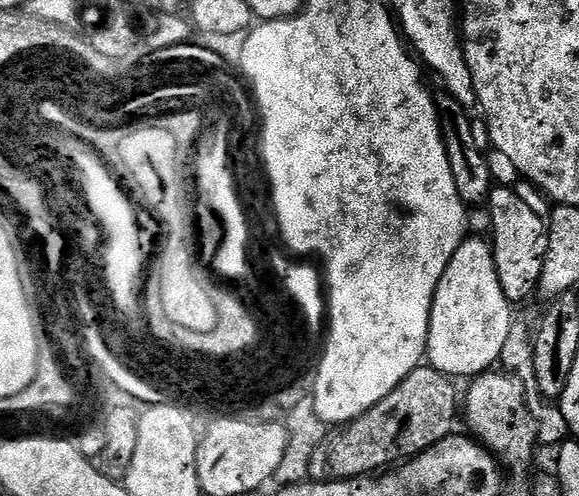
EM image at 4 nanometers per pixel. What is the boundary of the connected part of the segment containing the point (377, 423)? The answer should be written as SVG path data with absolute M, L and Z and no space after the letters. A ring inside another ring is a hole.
M421 366L406 374L406 378L402 378L402 382L398 382L398 386L394 386L394 390L386 394L386 398L382 398L382 402L370 406L366 414L343 425L337 431L340 433L331 437L326 448L328 464L332 467L331 475L336 478L372 476L389 466L399 466L411 460L412 457L430 450L447 436L453 435L455 428L452 427L455 426L456 420L458 424L458 392L456 396L456 388L452 384L455 384L453 377L446 376L431 366Z

